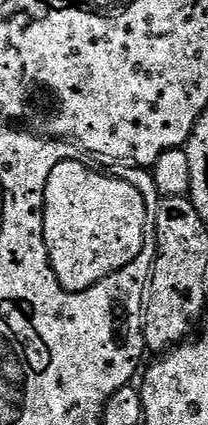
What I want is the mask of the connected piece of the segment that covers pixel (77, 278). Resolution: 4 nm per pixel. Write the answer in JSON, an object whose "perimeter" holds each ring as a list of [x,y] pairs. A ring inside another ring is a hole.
{"perimeter":[[[74,158],[67,162],[59,162],[59,166],[55,166],[55,170],[51,170],[45,187],[45,209],[43,210],[43,234],[45,235],[45,249],[49,255],[49,264],[53,268],[57,281],[69,292],[87,290],[91,286],[95,286],[95,282],[115,274],[115,270],[123,270],[123,266],[127,266],[127,262],[135,262],[139,250],[143,250],[143,226],[149,224],[147,222],[147,206],[139,195],[139,190],[135,190],[135,186],[127,186],[127,182],[110,176],[104,171],[101,171],[102,173],[96,172],[95,169],[88,168],[87,165],[80,164],[79,161],[80,159]]]}

